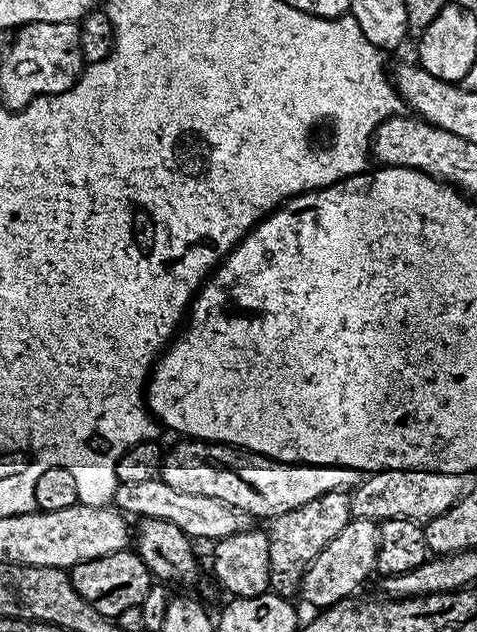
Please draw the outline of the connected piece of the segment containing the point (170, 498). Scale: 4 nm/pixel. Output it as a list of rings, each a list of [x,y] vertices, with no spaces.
[[[158,476],[141,480],[141,484],[118,483],[115,487],[113,506],[124,516],[135,514],[136,519],[169,520],[169,524],[177,524],[177,528],[181,528],[181,532],[185,532],[192,540],[218,540],[225,536],[233,536],[237,532],[245,532],[253,526],[249,512],[244,512],[233,504],[225,504],[225,500],[217,500],[213,496],[193,496],[190,492],[177,492],[177,488],[165,484]]]

